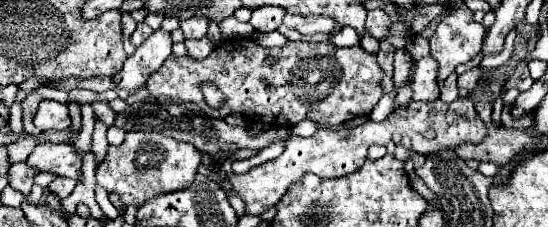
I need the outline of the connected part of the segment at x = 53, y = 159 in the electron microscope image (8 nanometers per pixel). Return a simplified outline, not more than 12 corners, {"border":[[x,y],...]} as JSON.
{"border":[[38,144],[26,162],[82,180],[82,158],[70,144]]}

